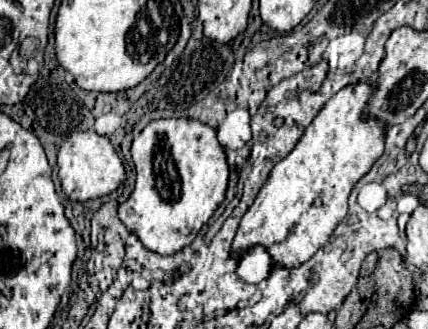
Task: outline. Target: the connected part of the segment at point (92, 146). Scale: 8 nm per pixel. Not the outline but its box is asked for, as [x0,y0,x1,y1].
[57,129,125,201]

